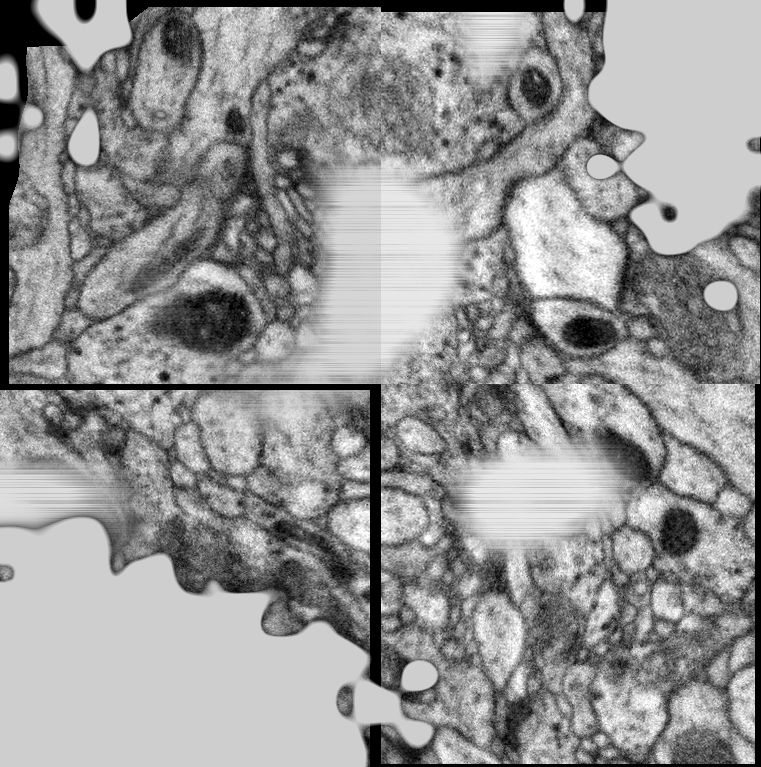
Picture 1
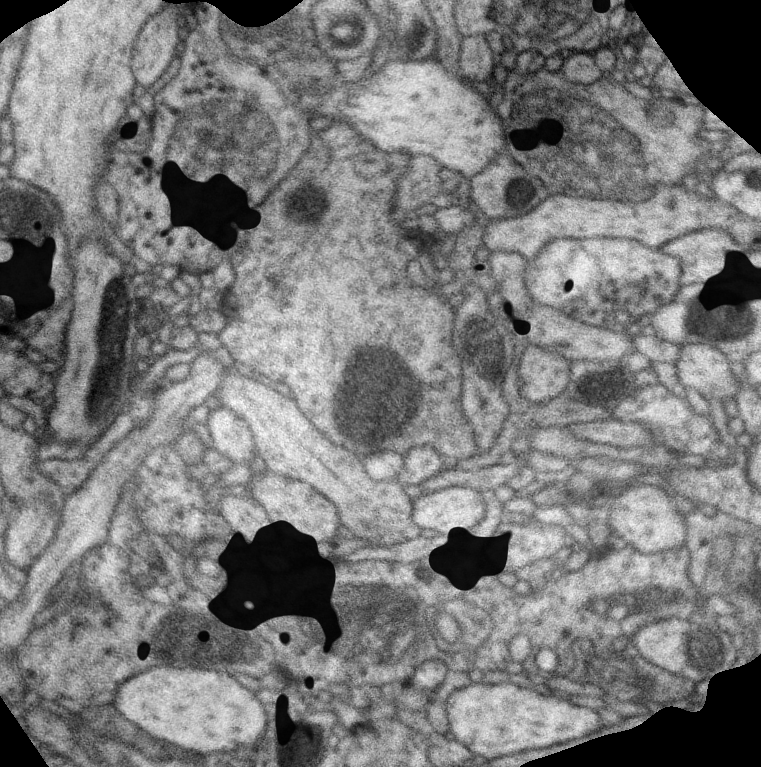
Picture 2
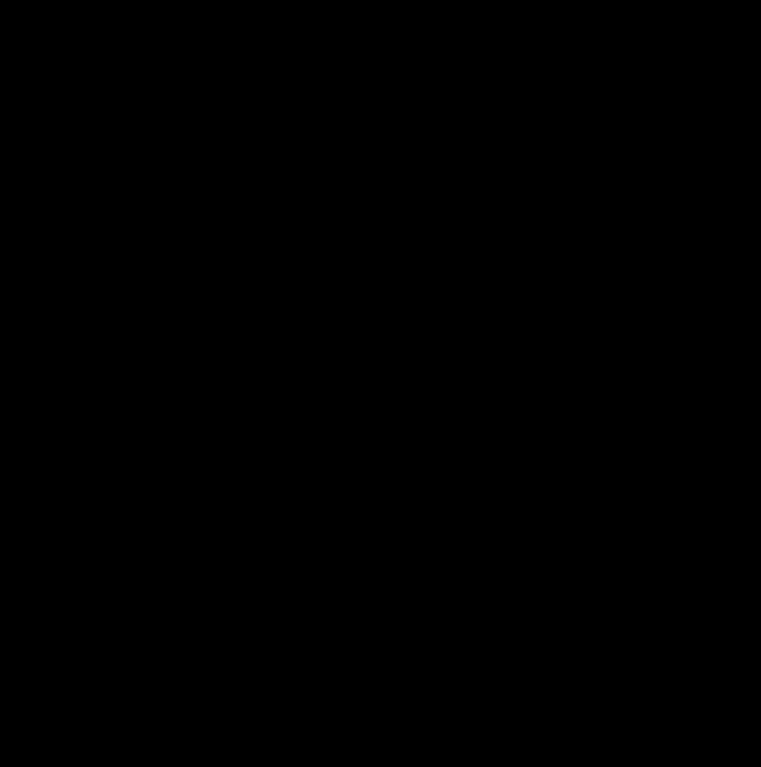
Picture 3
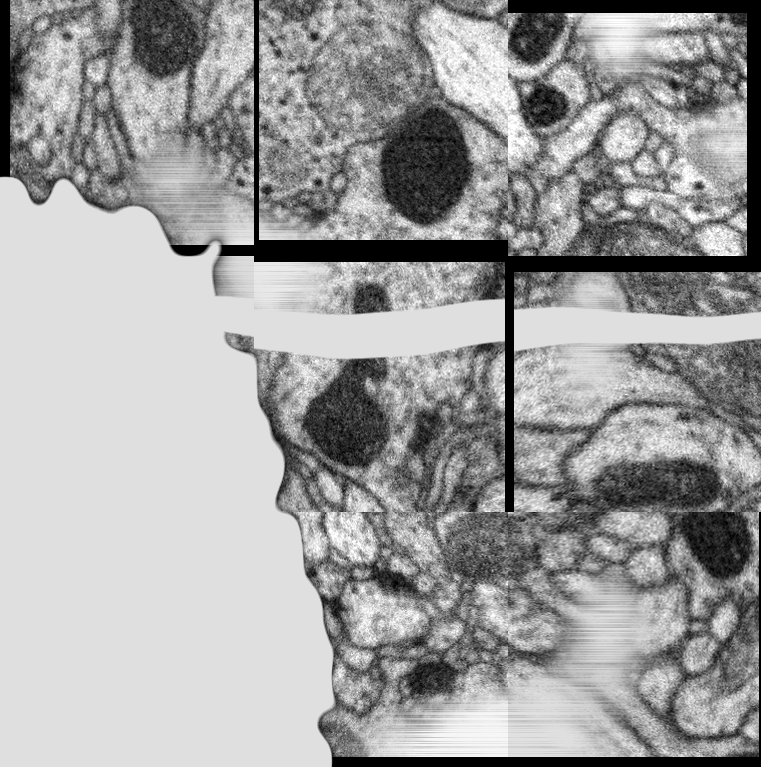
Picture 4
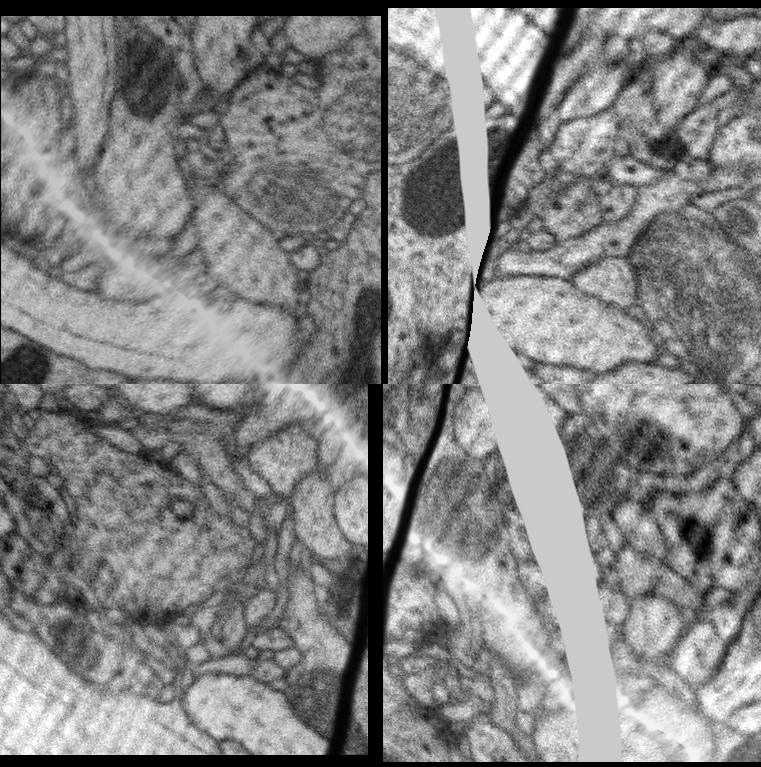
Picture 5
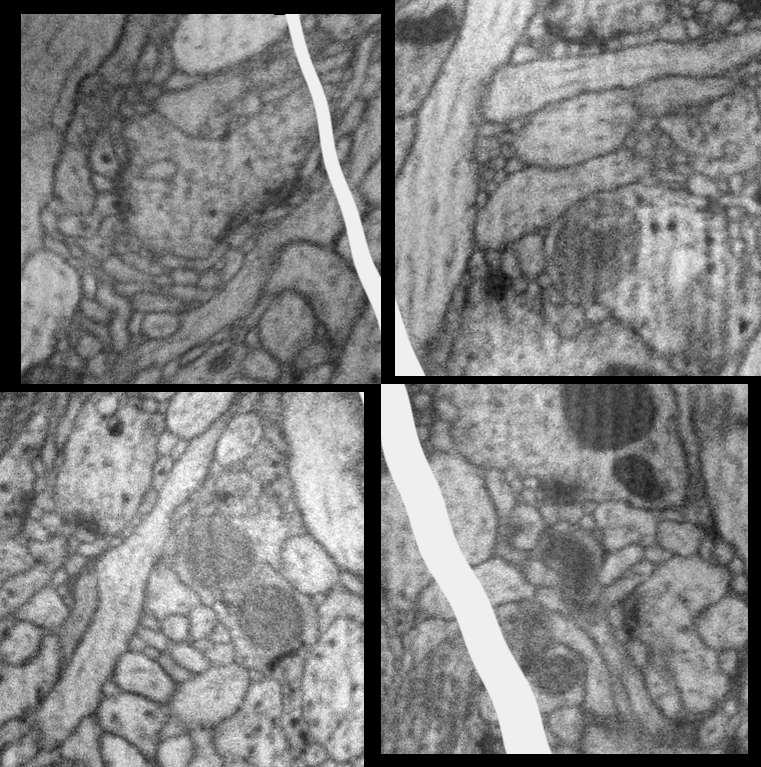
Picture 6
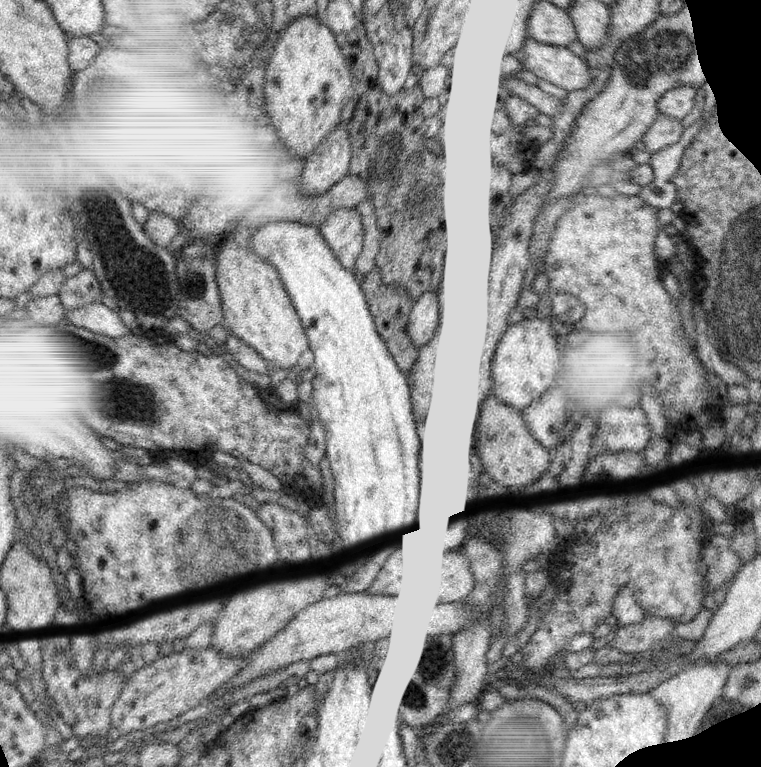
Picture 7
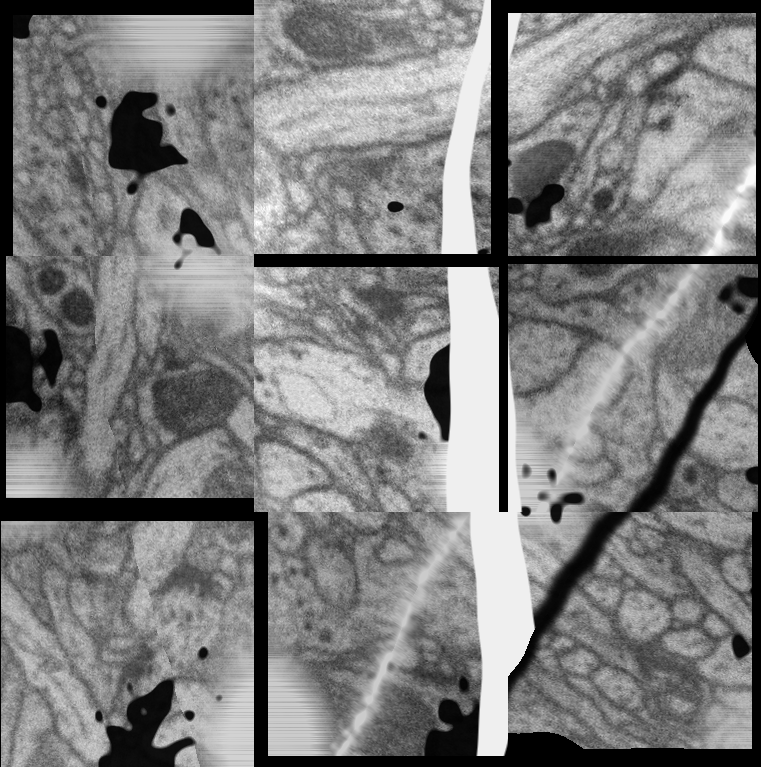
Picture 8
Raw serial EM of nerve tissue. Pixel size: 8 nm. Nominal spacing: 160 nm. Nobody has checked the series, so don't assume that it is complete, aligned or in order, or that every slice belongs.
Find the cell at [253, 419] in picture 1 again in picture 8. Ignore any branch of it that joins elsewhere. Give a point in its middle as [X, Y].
[286, 470]

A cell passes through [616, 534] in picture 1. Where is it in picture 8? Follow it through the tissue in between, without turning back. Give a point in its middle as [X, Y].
[645, 614]

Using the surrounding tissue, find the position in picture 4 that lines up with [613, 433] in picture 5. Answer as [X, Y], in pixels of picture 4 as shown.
[640, 488]

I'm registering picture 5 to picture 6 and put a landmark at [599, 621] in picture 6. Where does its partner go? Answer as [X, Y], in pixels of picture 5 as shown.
[677, 188]

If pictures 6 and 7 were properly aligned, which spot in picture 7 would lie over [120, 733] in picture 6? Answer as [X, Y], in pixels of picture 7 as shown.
[552, 0]

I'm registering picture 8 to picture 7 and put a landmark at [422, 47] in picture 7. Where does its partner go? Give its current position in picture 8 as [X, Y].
[665, 526]

